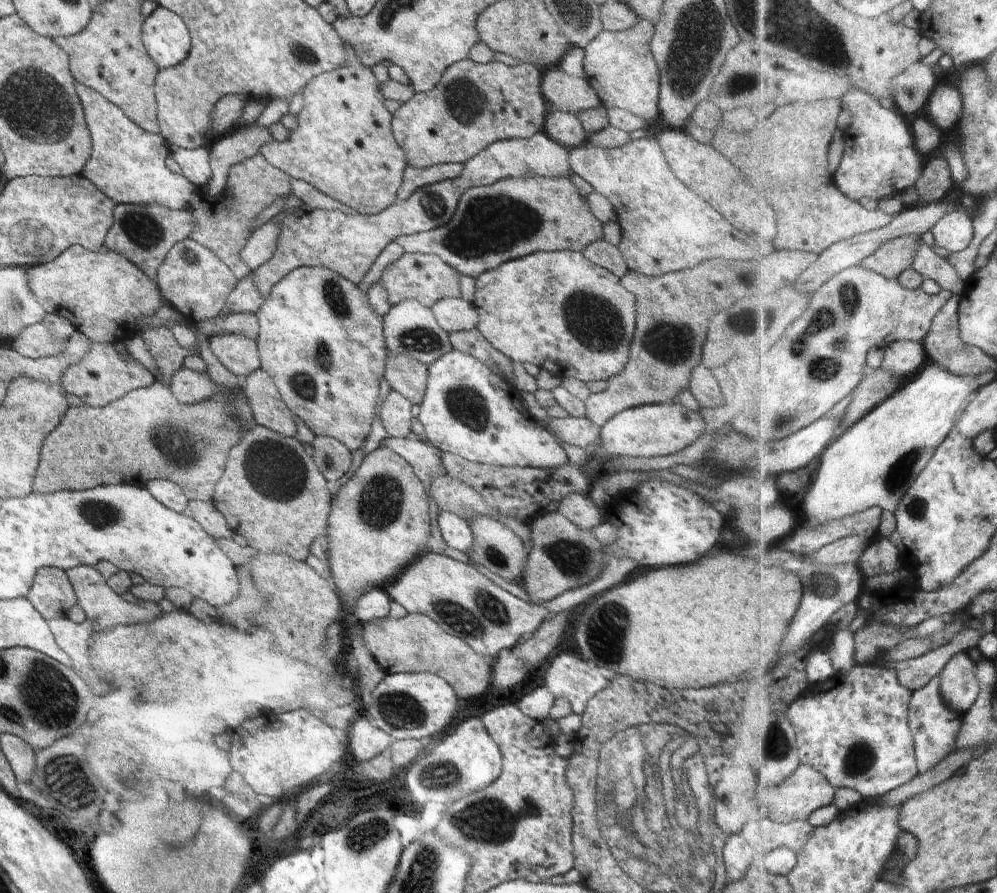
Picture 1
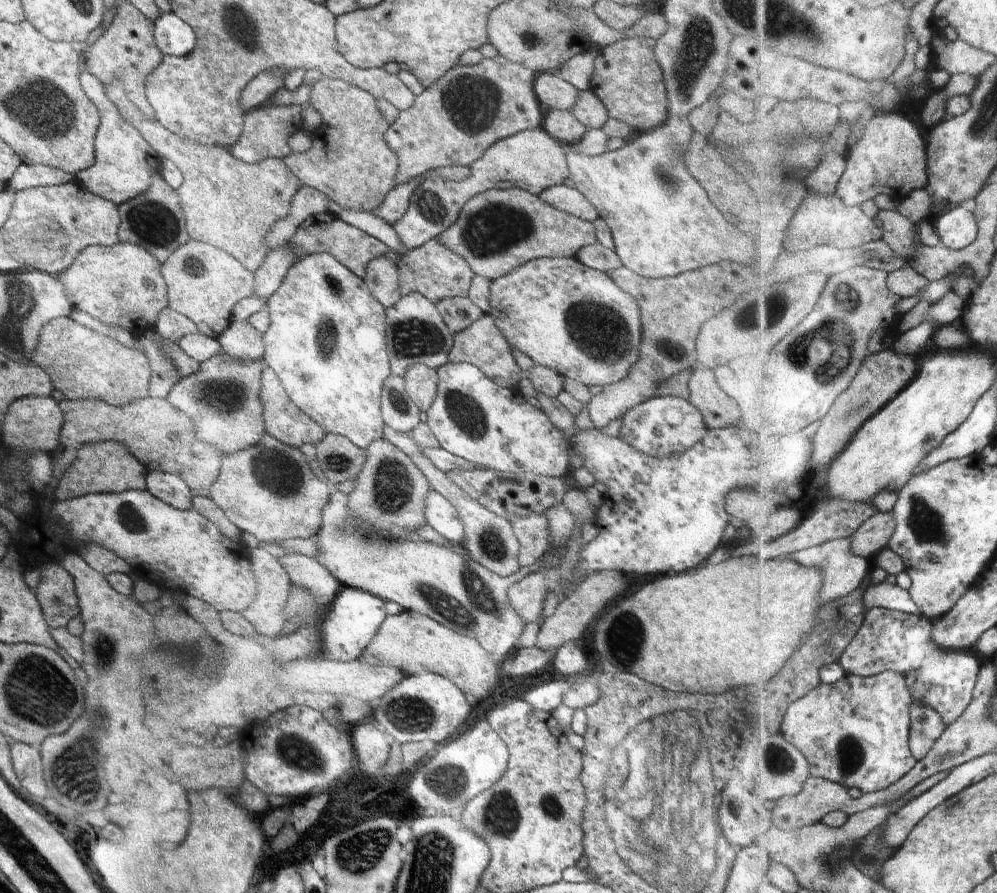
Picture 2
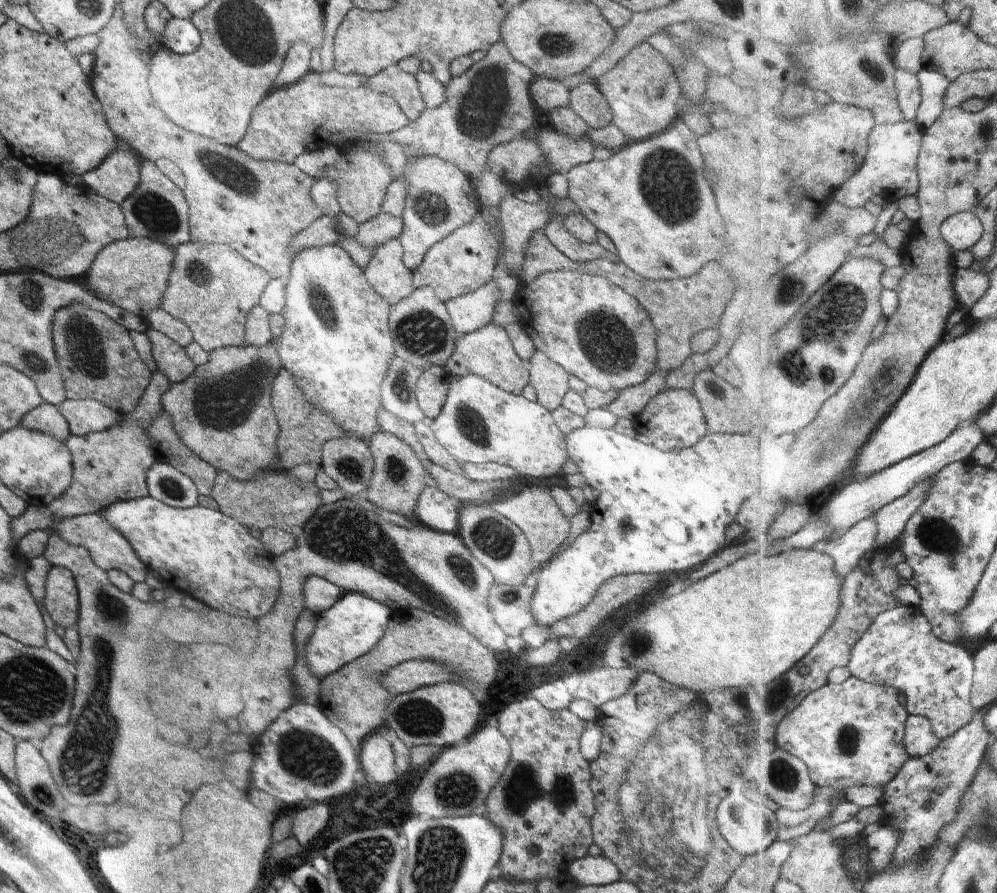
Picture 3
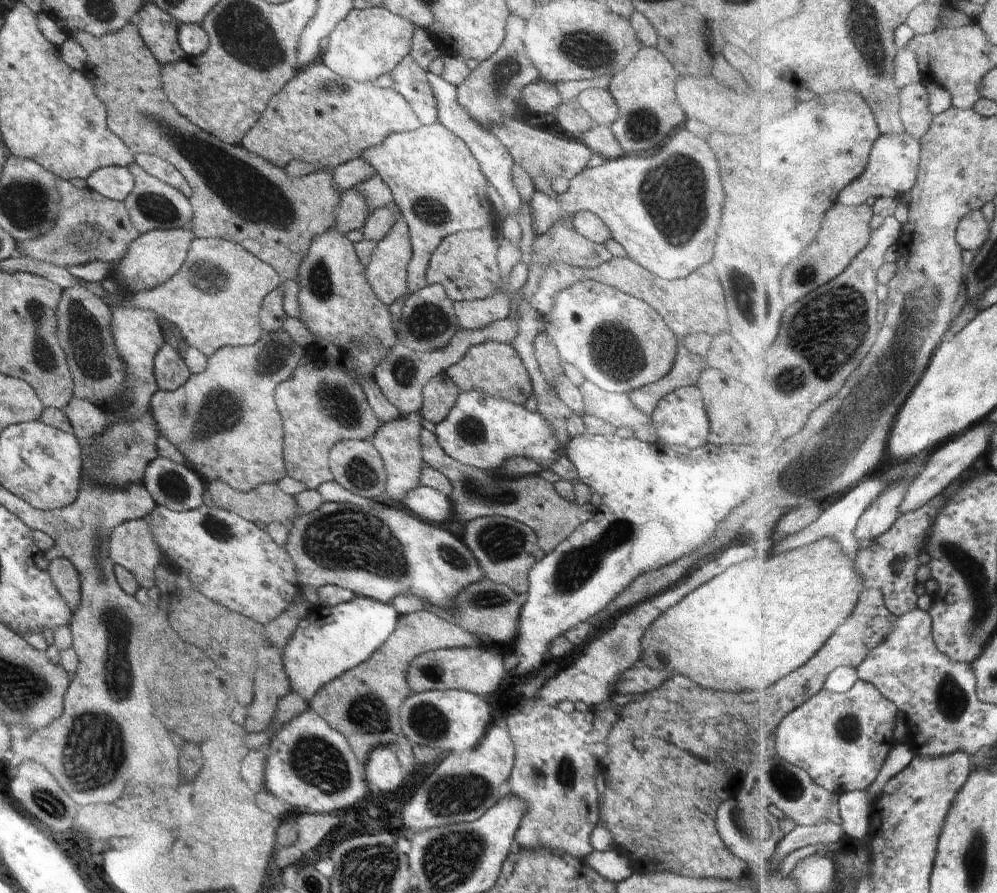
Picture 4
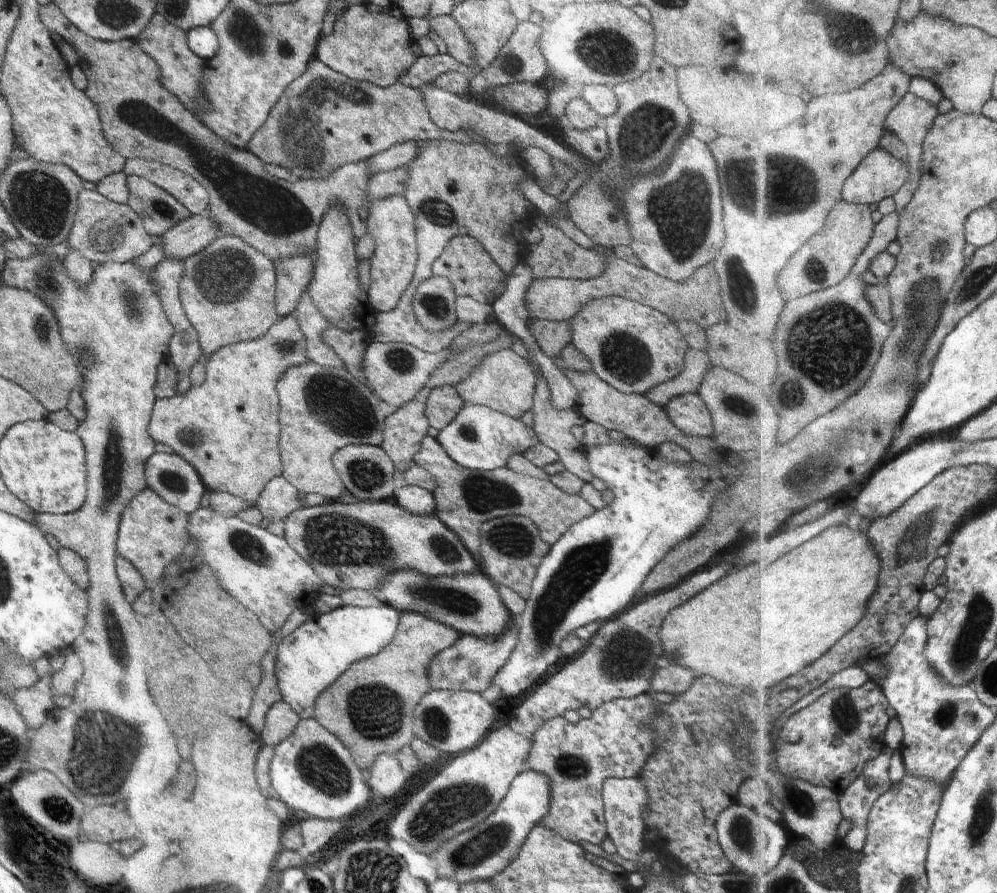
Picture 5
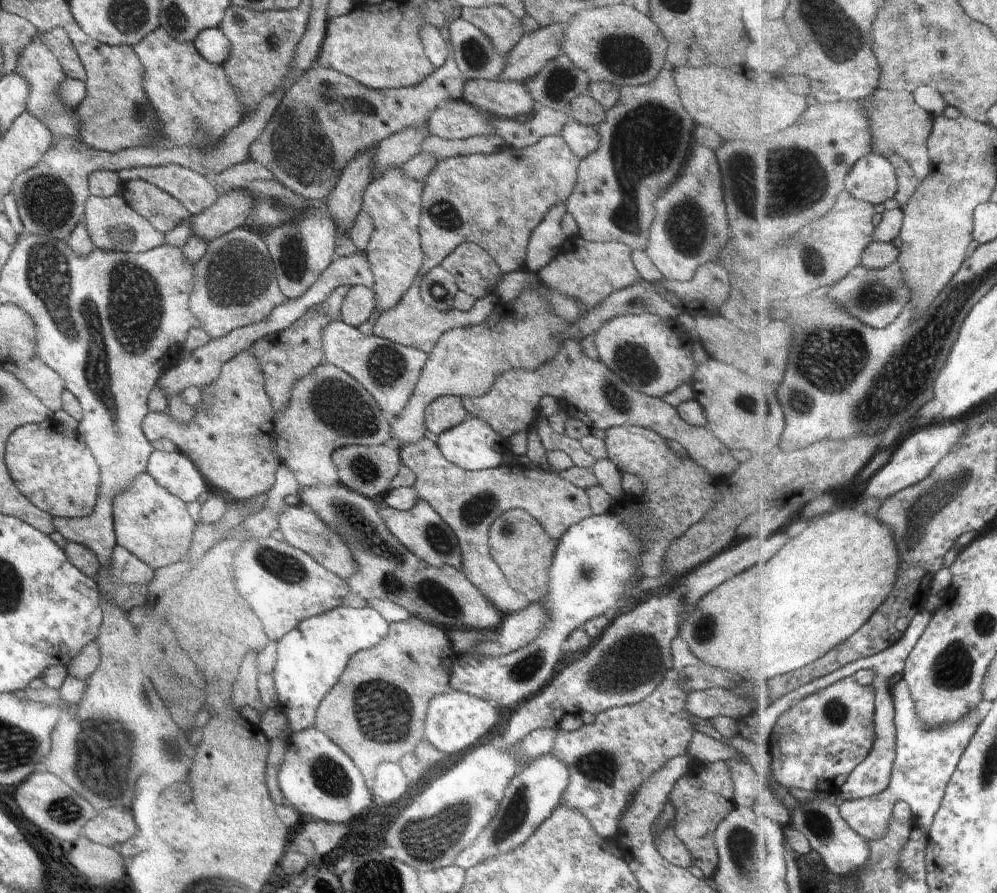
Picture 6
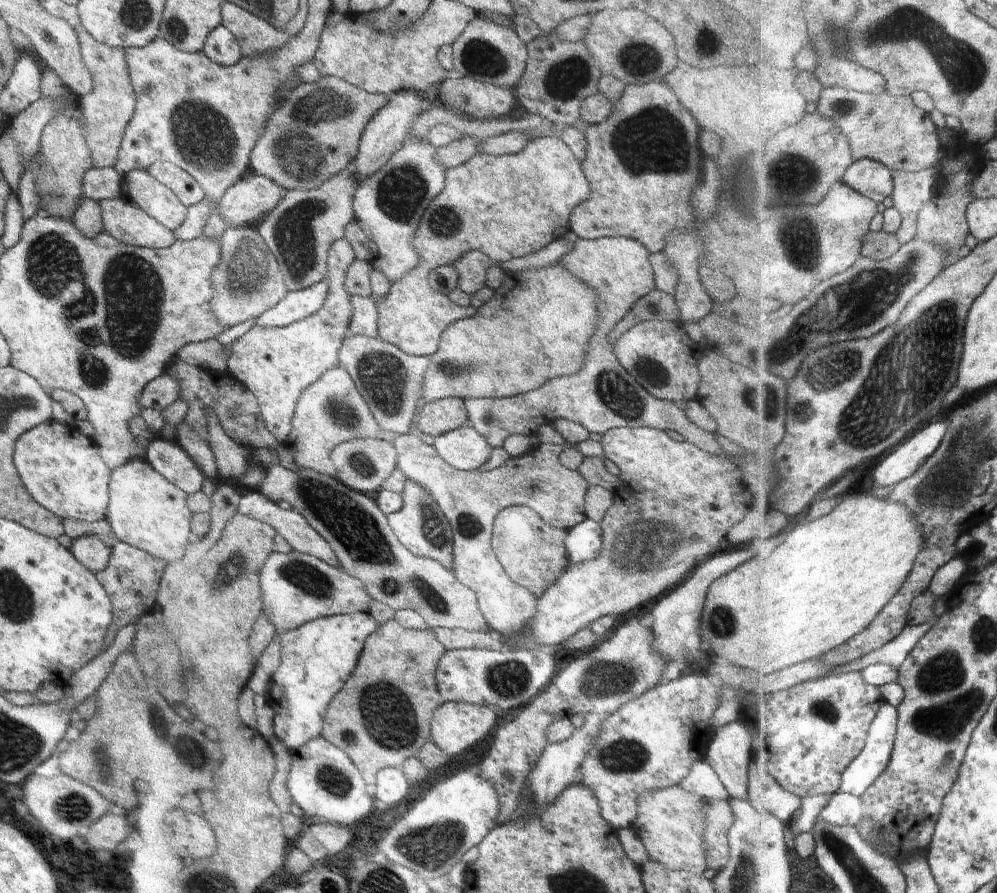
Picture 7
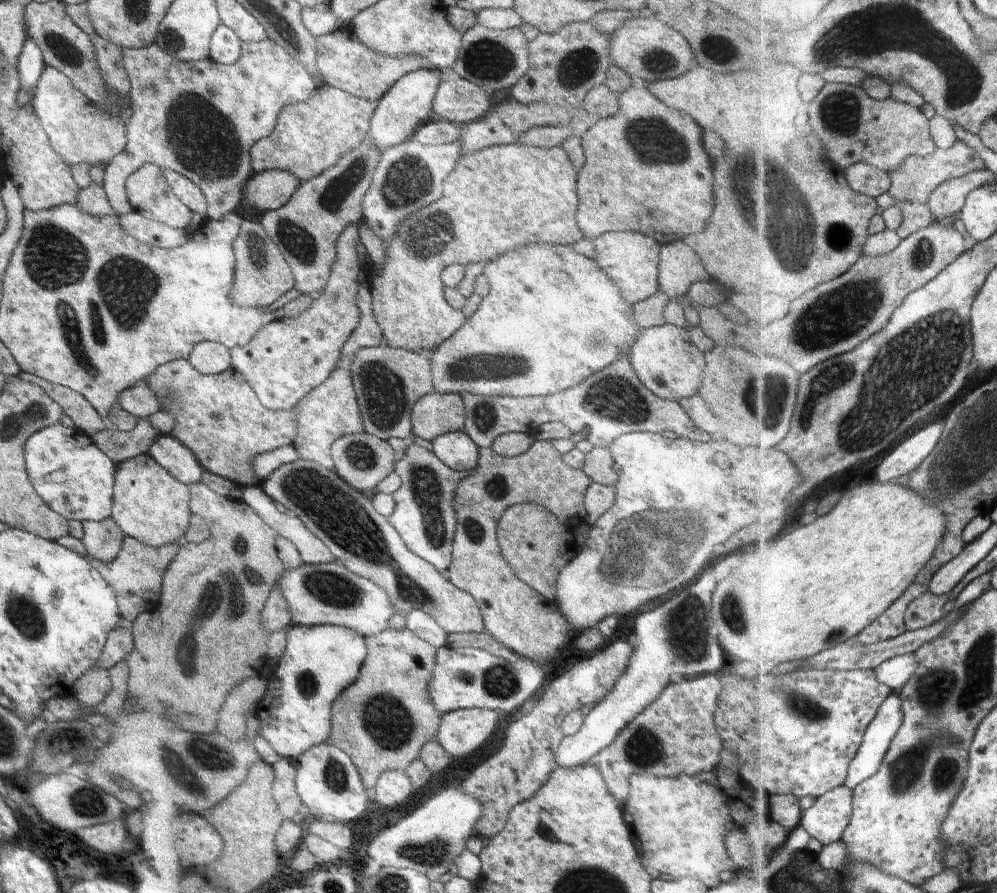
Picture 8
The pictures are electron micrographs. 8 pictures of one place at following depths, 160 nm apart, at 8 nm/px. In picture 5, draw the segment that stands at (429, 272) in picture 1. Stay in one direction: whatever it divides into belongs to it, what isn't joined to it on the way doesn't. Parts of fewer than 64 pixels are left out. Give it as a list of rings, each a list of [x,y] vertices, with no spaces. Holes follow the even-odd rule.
[[[464,235],[454,237],[448,242],[442,254],[432,263],[431,269],[434,275],[450,280],[458,297],[470,297],[485,305],[492,305],[502,296],[508,277],[478,240]]]

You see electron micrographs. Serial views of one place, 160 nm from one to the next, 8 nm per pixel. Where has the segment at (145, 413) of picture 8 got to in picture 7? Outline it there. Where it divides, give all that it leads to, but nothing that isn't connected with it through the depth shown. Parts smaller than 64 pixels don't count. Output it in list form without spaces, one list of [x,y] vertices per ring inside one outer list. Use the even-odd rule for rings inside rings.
[[[170,375],[150,381],[140,393],[138,402],[141,409],[163,411],[179,399],[179,384]]]

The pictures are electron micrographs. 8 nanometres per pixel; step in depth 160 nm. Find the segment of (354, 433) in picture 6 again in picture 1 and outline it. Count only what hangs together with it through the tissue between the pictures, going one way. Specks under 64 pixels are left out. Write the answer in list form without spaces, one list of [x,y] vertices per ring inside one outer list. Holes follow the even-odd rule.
[[[260,368],[247,375],[241,390],[247,396],[254,424],[295,438],[297,417],[284,404],[274,381],[265,370]]]

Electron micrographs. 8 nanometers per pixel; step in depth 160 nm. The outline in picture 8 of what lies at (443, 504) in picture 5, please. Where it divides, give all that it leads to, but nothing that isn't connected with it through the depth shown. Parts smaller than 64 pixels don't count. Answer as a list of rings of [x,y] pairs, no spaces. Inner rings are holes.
[[[534,441],[532,446],[524,452],[524,454],[515,456],[515,457],[506,457],[496,454],[491,448],[479,448],[479,459],[477,460],[477,468],[475,469],[474,474],[464,477],[457,486],[457,491],[455,492],[455,511],[457,514],[457,527],[455,530],[455,535],[453,538],[453,559],[450,563],[450,566],[447,568],[446,572],[442,573],[443,577],[446,577],[456,588],[471,594],[480,609],[484,624],[485,632],[490,633],[500,644],[506,646],[511,651],[514,651],[516,654],[519,654],[521,657],[526,657],[527,659],[537,662],[539,665],[545,666],[545,662],[548,662],[558,650],[564,648],[566,644],[570,644],[570,641],[574,641],[576,646],[584,652],[596,652],[604,648],[607,644],[605,636],[602,636],[602,633],[598,630],[598,627],[590,627],[584,629],[582,632],[578,632],[576,635],[572,634],[571,628],[567,623],[567,620],[563,618],[557,604],[554,601],[548,600],[545,596],[542,596],[539,592],[536,592],[531,586],[528,586],[525,582],[522,582],[514,573],[512,568],[509,567],[509,564],[503,560],[501,557],[500,547],[497,541],[496,529],[499,518],[504,514],[504,511],[511,506],[514,506],[518,503],[534,503],[541,504],[543,507],[546,507],[562,524],[568,525],[572,530],[578,529],[582,524],[586,523],[587,510],[584,506],[584,493],[586,489],[593,483],[593,480],[584,474],[582,469],[578,470],[572,467],[569,467],[563,460],[562,454],[559,453],[553,446],[550,441]]]

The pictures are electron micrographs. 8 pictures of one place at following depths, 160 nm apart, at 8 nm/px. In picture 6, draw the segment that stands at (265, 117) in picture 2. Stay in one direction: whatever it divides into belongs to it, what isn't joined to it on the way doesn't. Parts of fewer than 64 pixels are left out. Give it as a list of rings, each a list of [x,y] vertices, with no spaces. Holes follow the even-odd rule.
[[[448,42],[450,54],[448,53],[446,64],[436,68],[430,76],[417,85],[399,89],[374,90],[334,69],[314,64],[287,90],[277,111],[270,117],[264,132],[250,145],[249,158],[268,169],[274,179],[294,194],[308,200],[324,202],[336,186],[340,172],[354,155],[372,149],[372,146],[405,128],[428,127],[429,114],[436,107],[440,107],[445,101],[462,100],[466,79],[462,76],[456,61],[454,62],[452,45],[453,43]]]

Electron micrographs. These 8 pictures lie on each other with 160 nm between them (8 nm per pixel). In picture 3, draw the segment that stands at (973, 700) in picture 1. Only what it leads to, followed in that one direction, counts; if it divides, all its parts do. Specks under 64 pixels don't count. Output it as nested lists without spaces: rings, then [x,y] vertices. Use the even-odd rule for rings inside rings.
[[[901,605],[882,612],[854,648],[848,668],[865,682],[896,686],[911,715],[930,718],[942,741],[953,738],[980,714],[973,706],[977,672],[973,648],[941,640],[920,607]]]

